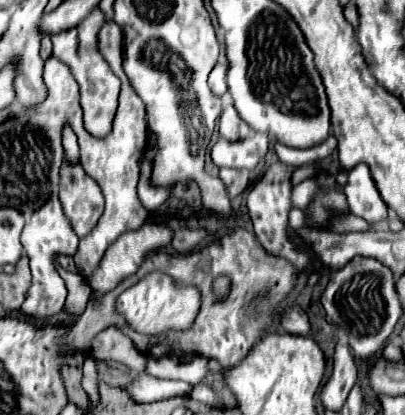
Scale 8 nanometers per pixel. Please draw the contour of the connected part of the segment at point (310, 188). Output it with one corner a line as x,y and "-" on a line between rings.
304,180
304,182
296,184
294,186
294,206
304,210
306,206
312,204
314,194
318,194
320,190
322,190
322,186
318,182
314,182
314,180

